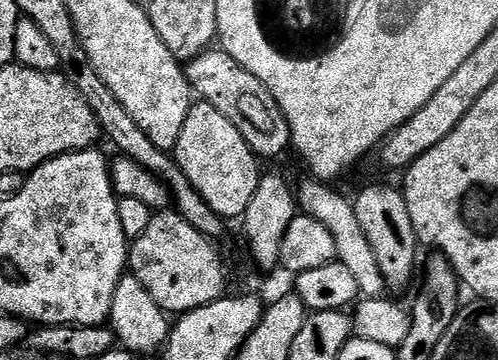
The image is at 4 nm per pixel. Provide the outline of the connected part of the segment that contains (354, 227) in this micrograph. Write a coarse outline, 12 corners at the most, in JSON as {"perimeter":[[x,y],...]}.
{"perimeter":[[329,182],[297,188],[301,214],[336,241],[337,262],[359,292],[378,297],[386,281],[349,198]]}

